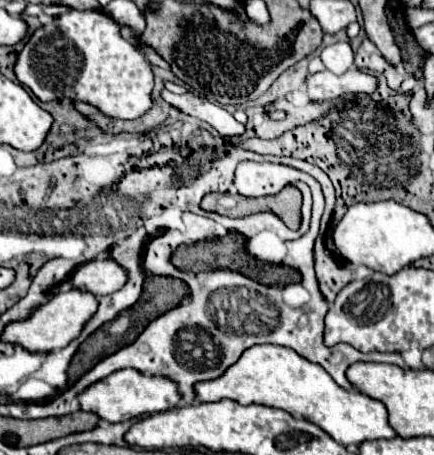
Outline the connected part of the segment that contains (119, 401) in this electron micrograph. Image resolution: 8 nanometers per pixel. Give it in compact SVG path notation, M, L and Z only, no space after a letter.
M123 368L123 370L109 374L103 380L97 380L95 384L87 386L77 396L77 400L79 400L81 410L85 410L85 412L93 412L107 422L123 422L123 420L129 420L135 416L163 412L163 410L175 406L179 402L179 392L177 392L175 382L171 382L169 378L147 376L133 368Z

